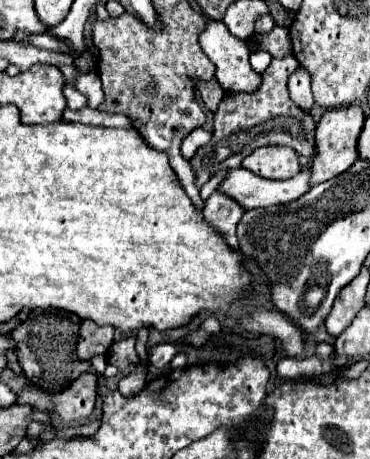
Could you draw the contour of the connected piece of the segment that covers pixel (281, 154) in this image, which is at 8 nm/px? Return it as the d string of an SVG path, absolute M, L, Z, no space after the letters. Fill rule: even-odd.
M286 145L260 147L242 161L242 167L268 179L290 179L302 169L298 153Z

